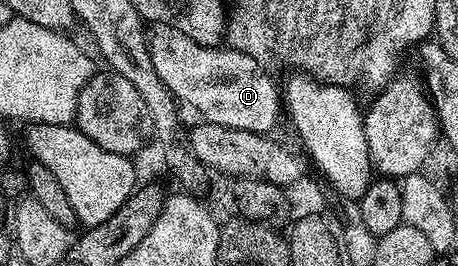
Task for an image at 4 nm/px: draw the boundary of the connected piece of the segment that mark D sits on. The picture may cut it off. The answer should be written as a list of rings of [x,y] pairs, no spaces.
[[[159,26],[154,31],[149,36],[153,70],[157,70],[157,78],[165,82],[177,101],[196,108],[208,124],[260,134],[272,131],[279,112],[281,116],[281,92],[256,57],[230,46],[201,46],[172,28]]]

